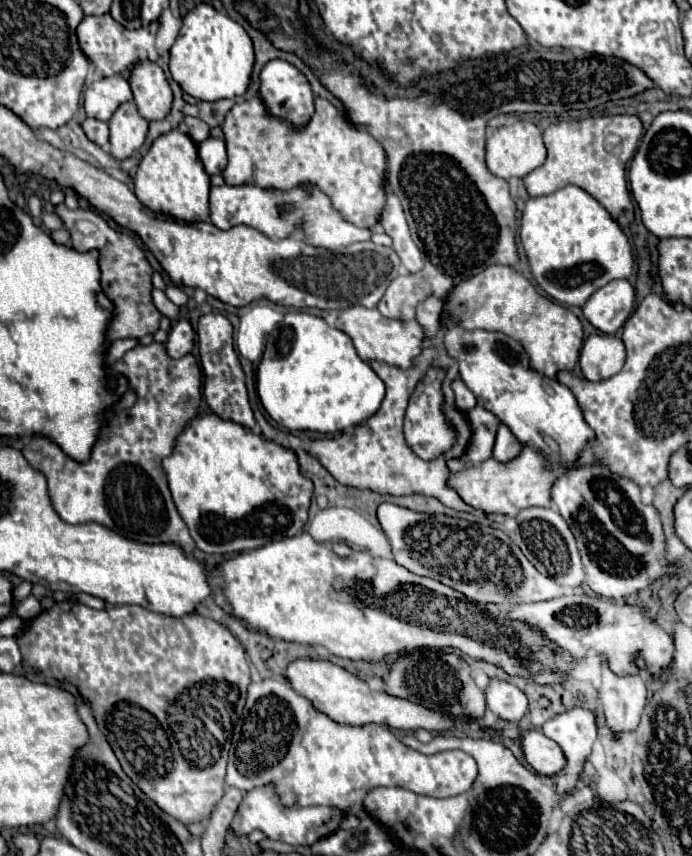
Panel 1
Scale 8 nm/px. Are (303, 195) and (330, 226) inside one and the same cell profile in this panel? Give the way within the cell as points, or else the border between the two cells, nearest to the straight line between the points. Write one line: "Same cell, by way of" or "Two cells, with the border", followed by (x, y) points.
Same cell, by way of (311, 211)

